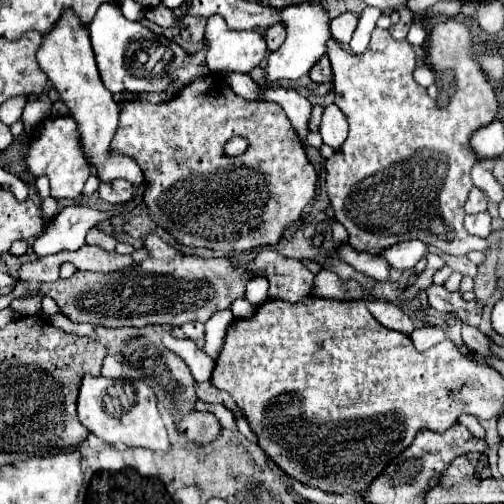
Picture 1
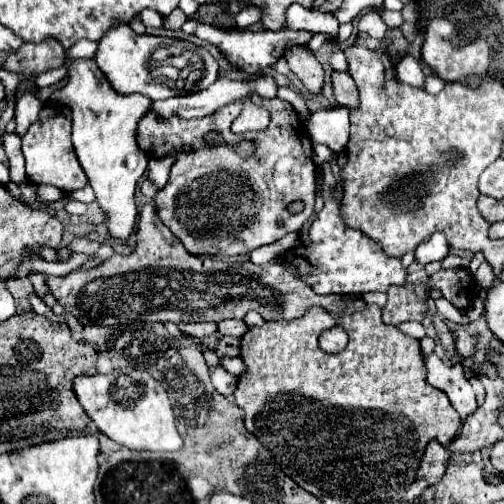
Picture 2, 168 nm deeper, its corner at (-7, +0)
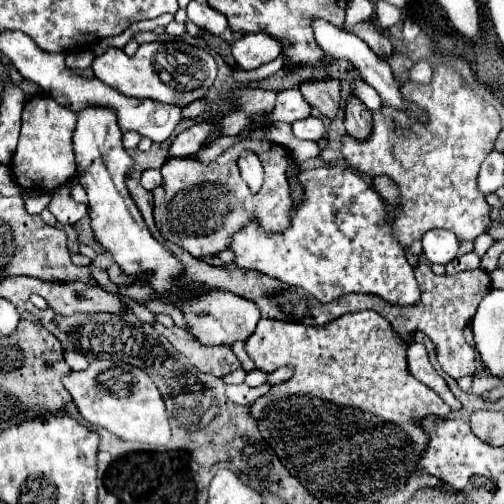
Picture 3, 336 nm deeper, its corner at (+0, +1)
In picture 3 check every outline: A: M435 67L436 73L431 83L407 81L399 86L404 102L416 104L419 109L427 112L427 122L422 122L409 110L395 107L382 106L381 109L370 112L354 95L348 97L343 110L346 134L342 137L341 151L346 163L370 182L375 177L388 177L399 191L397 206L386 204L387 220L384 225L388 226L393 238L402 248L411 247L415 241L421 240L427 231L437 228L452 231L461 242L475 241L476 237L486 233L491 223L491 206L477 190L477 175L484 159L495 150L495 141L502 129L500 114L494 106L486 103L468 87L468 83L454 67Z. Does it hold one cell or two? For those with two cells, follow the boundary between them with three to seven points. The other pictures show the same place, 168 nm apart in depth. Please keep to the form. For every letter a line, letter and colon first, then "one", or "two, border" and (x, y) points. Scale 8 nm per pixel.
A: two, border (372, 112), (371, 127), (365, 138), (356, 138), (346, 132)

